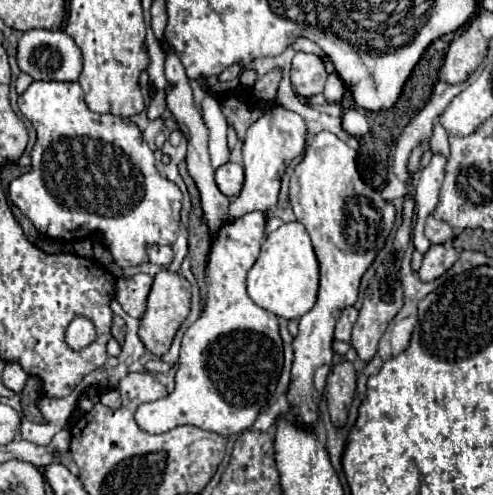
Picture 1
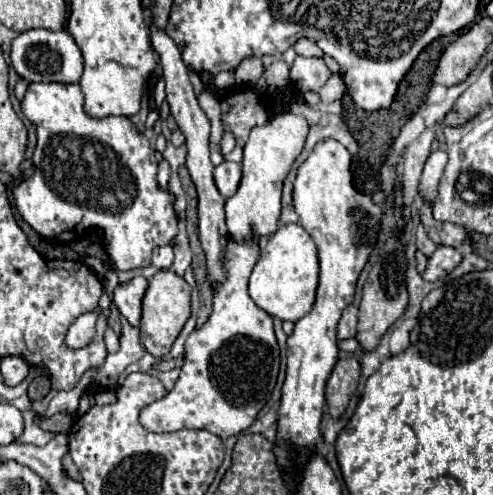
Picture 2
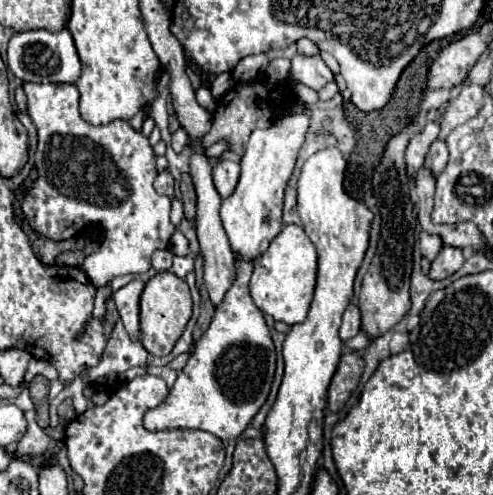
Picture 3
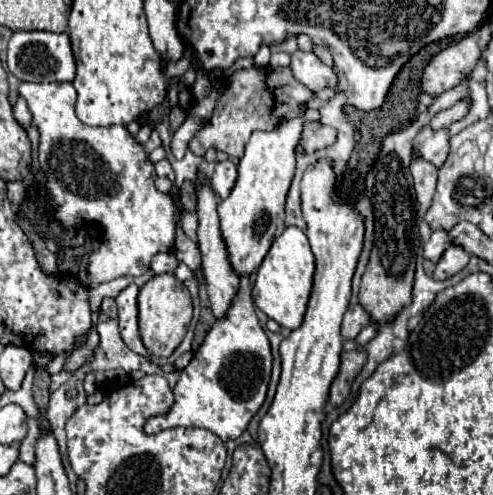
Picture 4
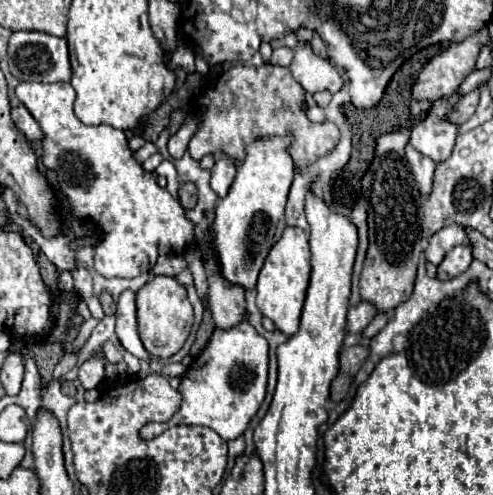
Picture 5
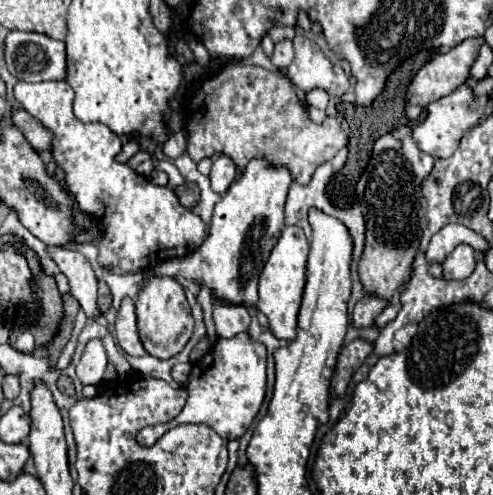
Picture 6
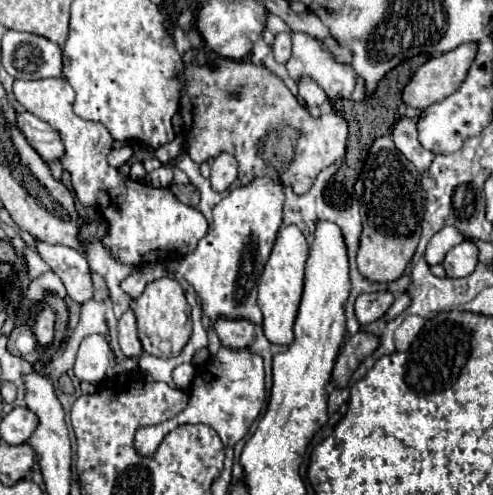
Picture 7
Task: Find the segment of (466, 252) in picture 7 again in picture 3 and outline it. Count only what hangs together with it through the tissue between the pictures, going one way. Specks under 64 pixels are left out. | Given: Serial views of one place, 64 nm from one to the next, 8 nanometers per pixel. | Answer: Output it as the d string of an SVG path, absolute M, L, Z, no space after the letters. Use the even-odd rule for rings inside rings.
M442 246L442 250L438 252L438 256L432 260L428 278L432 278L432 280L444 280L444 278L452 276L462 264L464 264L464 256L462 256L460 248Z

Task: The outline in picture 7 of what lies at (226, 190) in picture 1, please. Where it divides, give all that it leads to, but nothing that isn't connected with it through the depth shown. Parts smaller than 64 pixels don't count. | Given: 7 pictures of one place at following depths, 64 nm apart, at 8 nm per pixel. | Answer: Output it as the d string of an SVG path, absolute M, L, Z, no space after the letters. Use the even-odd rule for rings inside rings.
M220 154L212 160L210 182L216 192L226 192L238 178L238 162L232 154Z

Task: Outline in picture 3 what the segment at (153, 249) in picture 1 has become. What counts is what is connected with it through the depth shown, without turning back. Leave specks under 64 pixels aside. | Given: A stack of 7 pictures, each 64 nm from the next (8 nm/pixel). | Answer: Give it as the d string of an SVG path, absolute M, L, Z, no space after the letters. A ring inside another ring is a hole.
M160 250L160 252L154 252L152 254L152 266L162 272L162 270L168 270L172 266L172 252L170 250Z

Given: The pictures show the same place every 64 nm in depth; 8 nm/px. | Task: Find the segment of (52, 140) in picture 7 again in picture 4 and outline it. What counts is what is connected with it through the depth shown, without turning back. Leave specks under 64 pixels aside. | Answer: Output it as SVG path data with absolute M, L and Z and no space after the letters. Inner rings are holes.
M18 96L18 102L14 104L14 116L16 116L16 120L18 120L22 126L32 124L32 114L30 114L30 110L28 110L28 106L26 106L26 100L24 100L22 96Z

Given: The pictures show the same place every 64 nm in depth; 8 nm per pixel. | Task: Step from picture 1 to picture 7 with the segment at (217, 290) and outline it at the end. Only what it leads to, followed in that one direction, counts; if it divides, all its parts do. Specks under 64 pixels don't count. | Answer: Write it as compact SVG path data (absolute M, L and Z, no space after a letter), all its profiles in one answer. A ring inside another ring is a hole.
M220 346L218 354L212 356L206 364L196 368L196 376L192 380L192 394L188 400L188 406L174 418L156 424L146 426L136 432L136 450L142 456L150 456L160 446L162 438L174 430L180 424L188 422L202 422L212 426L218 436L222 438L224 446L234 446L250 428L250 424L258 418L262 402L266 396L264 388L264 360L260 354L254 354L250 348L228 348Z

